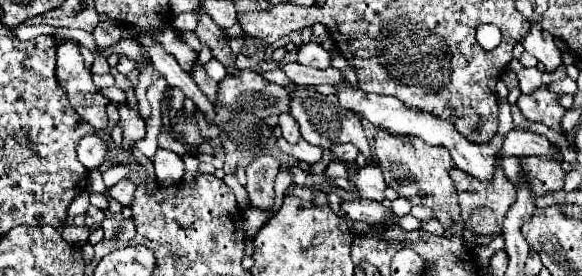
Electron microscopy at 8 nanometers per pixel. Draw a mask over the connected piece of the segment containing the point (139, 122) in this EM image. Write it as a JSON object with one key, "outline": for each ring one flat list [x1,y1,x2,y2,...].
{"outline":[[119,106,119,116,121,116,119,126,123,128,123,150,131,154,133,144,145,138,145,132,147,132,145,120,137,112,133,112,129,106]]}

